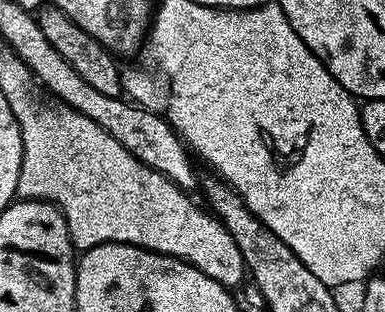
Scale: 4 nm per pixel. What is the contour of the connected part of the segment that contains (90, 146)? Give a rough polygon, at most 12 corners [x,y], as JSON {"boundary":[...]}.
{"boundary":[[43,99],[18,118],[17,196],[75,250],[135,245],[235,287],[222,222],[104,127]]}

